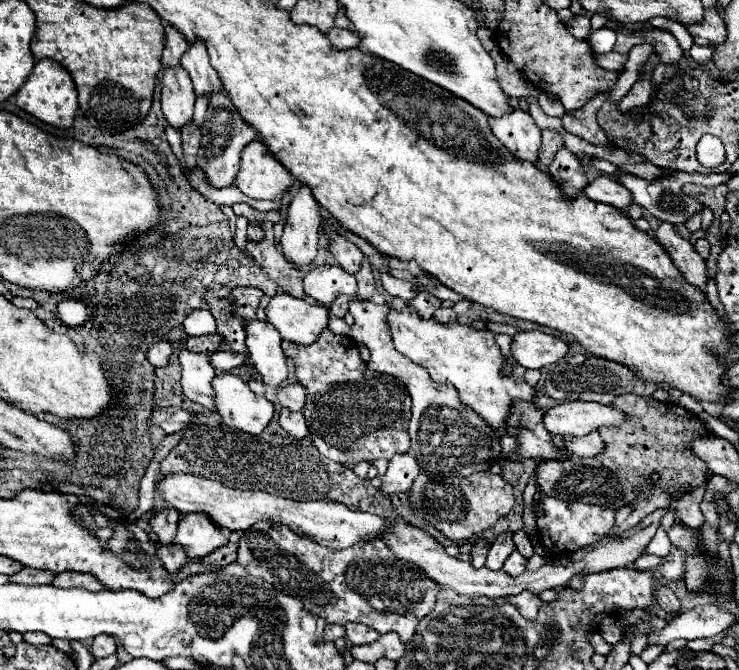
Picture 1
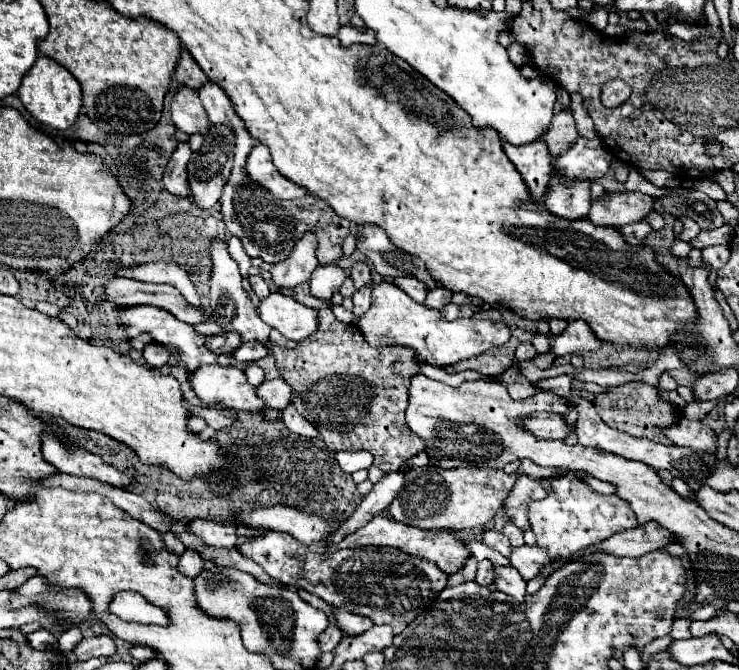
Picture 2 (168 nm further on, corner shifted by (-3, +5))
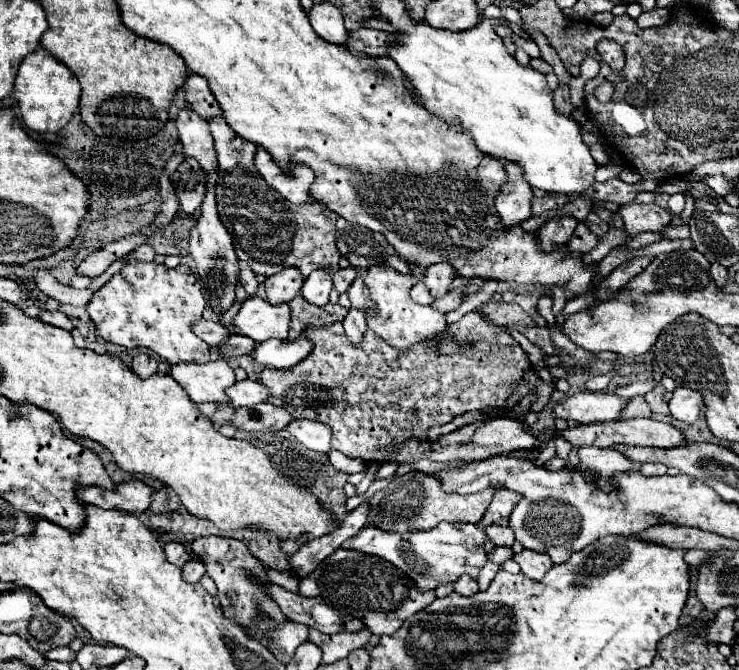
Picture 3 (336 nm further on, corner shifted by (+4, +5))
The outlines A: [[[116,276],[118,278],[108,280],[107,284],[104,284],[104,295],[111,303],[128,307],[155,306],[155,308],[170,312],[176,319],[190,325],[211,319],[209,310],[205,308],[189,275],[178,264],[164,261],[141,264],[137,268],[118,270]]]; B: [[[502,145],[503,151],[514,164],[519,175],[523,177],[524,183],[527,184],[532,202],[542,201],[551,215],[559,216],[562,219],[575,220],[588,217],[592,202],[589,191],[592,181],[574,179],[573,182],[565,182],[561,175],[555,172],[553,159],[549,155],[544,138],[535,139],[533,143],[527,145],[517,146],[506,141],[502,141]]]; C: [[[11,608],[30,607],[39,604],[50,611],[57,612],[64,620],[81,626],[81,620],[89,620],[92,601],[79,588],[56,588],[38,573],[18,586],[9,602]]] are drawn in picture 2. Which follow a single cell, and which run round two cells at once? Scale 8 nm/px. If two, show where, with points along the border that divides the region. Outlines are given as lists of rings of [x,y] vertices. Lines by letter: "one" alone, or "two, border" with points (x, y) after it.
A: two, border (118, 277), (130, 277), (156, 283), (170, 283), (193, 305), (203, 306)
B: two, border (554, 171), (548, 179), (546, 190), (541, 197), (542, 200)
C: one

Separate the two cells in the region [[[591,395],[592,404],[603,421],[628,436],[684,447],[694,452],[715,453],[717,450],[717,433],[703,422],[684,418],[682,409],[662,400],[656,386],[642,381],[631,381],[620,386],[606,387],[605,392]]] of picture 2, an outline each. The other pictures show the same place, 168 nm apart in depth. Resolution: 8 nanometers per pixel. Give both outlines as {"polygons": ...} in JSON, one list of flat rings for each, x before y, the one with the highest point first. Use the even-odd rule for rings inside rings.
{"polygons":[[[631,381,620,386,606,387,605,392,591,395,592,404,597,409,597,413,609,426,616,427,634,438,645,438,673,446,667,436,664,436,664,430,670,428,672,424,677,424,684,414,679,407,662,400,658,387,642,381]],[[680,418,677,424,664,430,664,436,675,446,684,447,694,452,715,453,718,435,703,422]]]}

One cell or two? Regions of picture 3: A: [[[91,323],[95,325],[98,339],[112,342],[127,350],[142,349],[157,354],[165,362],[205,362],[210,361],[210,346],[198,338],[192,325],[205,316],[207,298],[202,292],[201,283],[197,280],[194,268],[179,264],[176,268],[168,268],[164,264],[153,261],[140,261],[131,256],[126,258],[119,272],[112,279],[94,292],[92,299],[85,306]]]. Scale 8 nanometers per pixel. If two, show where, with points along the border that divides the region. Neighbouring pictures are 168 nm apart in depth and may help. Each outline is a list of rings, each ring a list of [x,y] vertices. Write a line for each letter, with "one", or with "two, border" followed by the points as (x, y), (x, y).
A: one

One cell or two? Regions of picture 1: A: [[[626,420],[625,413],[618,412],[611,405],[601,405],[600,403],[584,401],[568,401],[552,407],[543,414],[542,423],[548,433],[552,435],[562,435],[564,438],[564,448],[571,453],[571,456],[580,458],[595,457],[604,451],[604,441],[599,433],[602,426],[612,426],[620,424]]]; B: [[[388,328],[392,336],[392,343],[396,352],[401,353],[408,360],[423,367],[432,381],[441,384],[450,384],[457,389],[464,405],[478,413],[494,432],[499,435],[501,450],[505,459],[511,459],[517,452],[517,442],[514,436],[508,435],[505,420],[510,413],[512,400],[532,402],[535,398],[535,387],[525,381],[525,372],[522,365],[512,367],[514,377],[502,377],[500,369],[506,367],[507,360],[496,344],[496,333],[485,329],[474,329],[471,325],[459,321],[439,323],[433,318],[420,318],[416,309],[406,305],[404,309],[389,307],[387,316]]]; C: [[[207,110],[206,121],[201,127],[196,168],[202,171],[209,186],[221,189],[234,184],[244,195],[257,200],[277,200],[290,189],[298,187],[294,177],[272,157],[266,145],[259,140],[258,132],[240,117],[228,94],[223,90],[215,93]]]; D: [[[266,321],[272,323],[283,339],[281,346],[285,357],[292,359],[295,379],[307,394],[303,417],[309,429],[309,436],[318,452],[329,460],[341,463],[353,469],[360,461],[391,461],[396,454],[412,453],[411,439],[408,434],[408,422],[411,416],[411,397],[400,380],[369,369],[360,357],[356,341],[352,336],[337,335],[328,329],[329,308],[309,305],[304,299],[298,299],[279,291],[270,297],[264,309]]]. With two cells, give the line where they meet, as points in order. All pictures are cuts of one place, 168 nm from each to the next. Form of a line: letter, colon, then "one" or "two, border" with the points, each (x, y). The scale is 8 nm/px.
A: two, border (598, 430), (592, 430), (582, 436), (563, 436)
B: one
C: two, border (258, 139), (252, 140), (241, 151), (234, 183)
D: two, border (327, 326), (310, 344), (297, 344), (291, 340), (283, 340)

